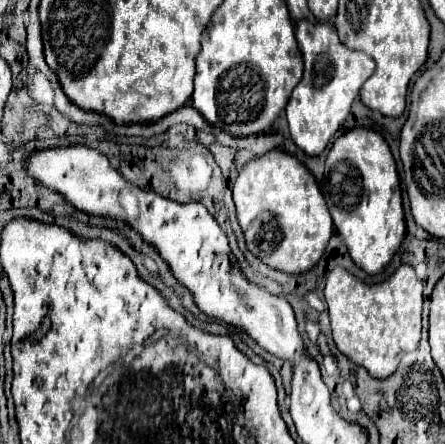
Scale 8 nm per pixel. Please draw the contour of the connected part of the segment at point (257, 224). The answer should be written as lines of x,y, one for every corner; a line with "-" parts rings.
283,150
251,160
233,184
237,220
247,248
269,268
285,274
311,270
333,236
333,218
313,174

